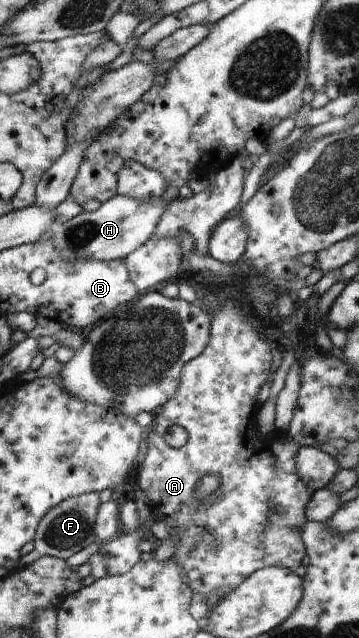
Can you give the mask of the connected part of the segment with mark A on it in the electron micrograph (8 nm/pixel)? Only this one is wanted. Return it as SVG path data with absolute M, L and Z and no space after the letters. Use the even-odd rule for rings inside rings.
M205 269L199 272L198 277L202 283L213 285L221 307L211 319L207 347L201 355L183 365L175 395L163 404L153 417L152 426L146 431L149 448L145 461L141 463L138 487L149 499L151 519L161 523L164 521L171 529L170 537L179 539L179 548L172 559L183 567L192 594L208 600L213 593L219 593L220 597L229 595L253 571L263 567L277 566L295 571L301 565L306 549L299 529L308 520L305 505L313 499L314 491L303 483L301 477L297 477L295 457L299 447L287 441L285 434L277 432L275 428L267 435L259 433L256 420L261 408L259 391L271 378L277 363L277 348L263 341L255 326L247 323L244 303L224 284L220 284L212 272ZM173 425L187 431L187 443L178 449L169 446L163 438ZM209 473L219 477L219 489L199 501L195 499L195 489L201 477Z

